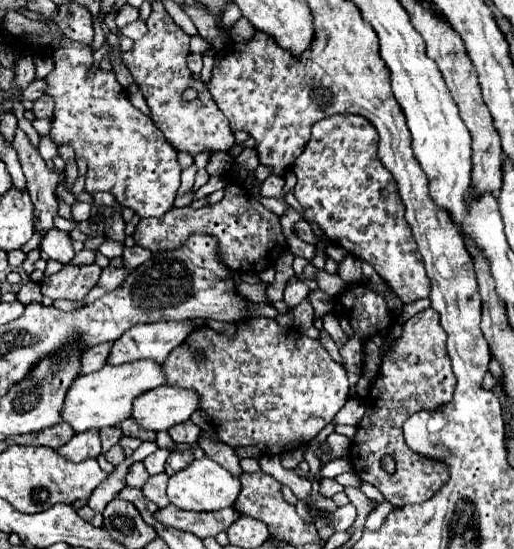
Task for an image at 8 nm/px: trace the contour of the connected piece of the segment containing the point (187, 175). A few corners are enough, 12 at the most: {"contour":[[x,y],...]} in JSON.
{"contour":[[195,165],[183,171],[177,195],[185,195],[193,189]]}

